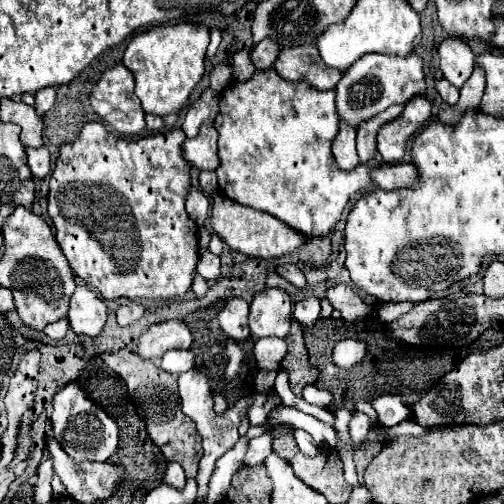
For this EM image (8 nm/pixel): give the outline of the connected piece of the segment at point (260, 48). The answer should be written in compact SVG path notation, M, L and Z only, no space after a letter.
M264 39L264 43L258 43L250 49L250 59L252 59L252 65L258 69L258 71L266 71L268 67L272 67L274 59L278 55L278 47L276 43L272 43L270 39Z

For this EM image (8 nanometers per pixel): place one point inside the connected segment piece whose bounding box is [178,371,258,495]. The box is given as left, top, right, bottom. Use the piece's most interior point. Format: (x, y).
(219, 431)

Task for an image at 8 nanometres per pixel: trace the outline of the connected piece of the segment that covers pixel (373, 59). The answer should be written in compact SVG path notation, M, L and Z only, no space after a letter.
M416 53L404 59L388 59L388 55L364 55L364 59L358 59L352 67L348 67L348 71L342 73L340 83L336 85L336 113L342 123L358 129L364 121L386 111L388 107L396 103L404 105L424 93L426 83L422 59Z

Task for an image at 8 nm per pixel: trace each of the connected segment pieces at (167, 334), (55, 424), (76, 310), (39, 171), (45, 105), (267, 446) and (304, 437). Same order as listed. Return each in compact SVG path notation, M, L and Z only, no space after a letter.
M164 321L150 325L138 339L138 355L160 359L170 349L188 349L192 345L190 329L184 321Z
M70 383L64 389L60 389L54 395L54 411L52 411L52 431L56 441L62 445L62 449L68 453L74 461L106 461L118 445L118 425L114 419L110 419L96 403L92 403L84 391Z
M80 285L76 287L72 299L70 299L70 311L68 311L70 327L78 335L98 335L106 321L106 305L104 301L90 291L88 287Z
M38 147L38 149L26 149L28 155L28 165L32 169L32 175L38 179L44 179L50 173L50 153L46 147Z
M46 87L46 89L40 89L36 93L36 103L34 103L34 109L38 115L44 115L52 105L54 105L54 99L56 99L56 87Z
M262 435L262 437L254 437L248 441L248 451L246 451L246 465L258 465L262 463L268 455L272 453L272 437Z
M294 429L294 435L296 435L298 445L300 445L300 451L302 451L304 455L318 455L318 453L320 453L320 447L316 445L316 441L314 441L306 431Z

